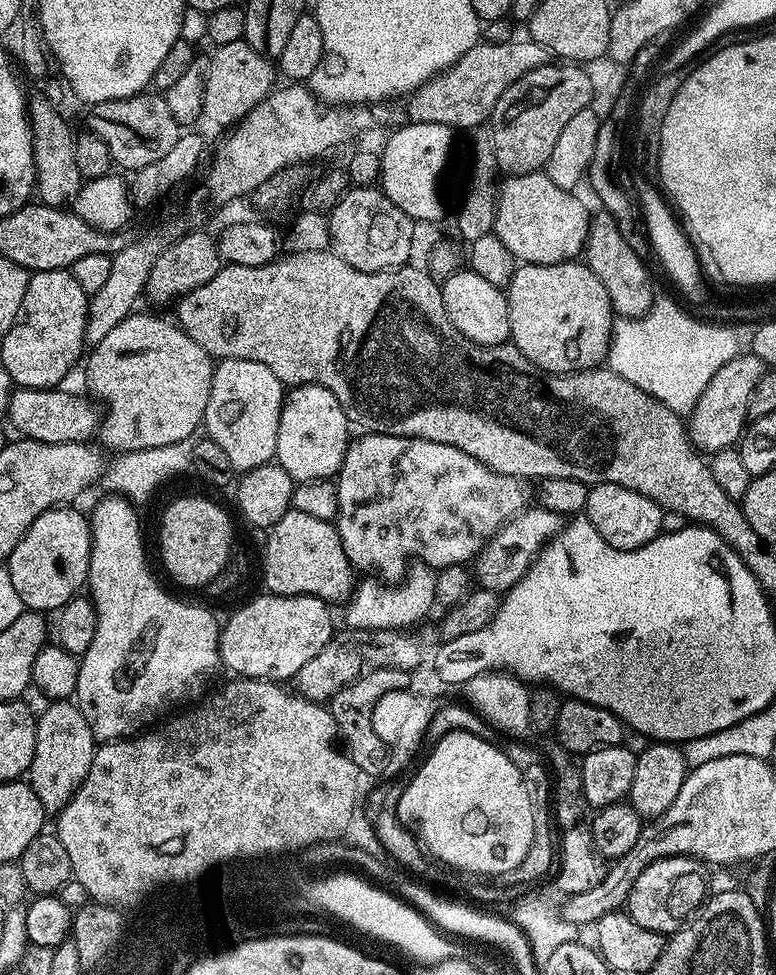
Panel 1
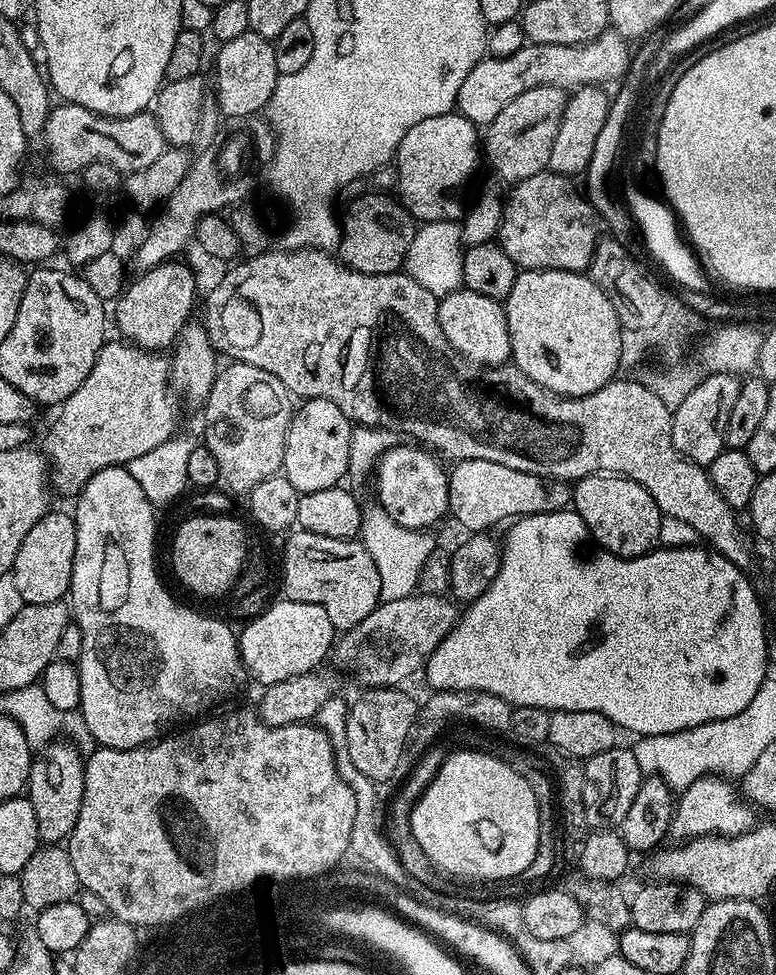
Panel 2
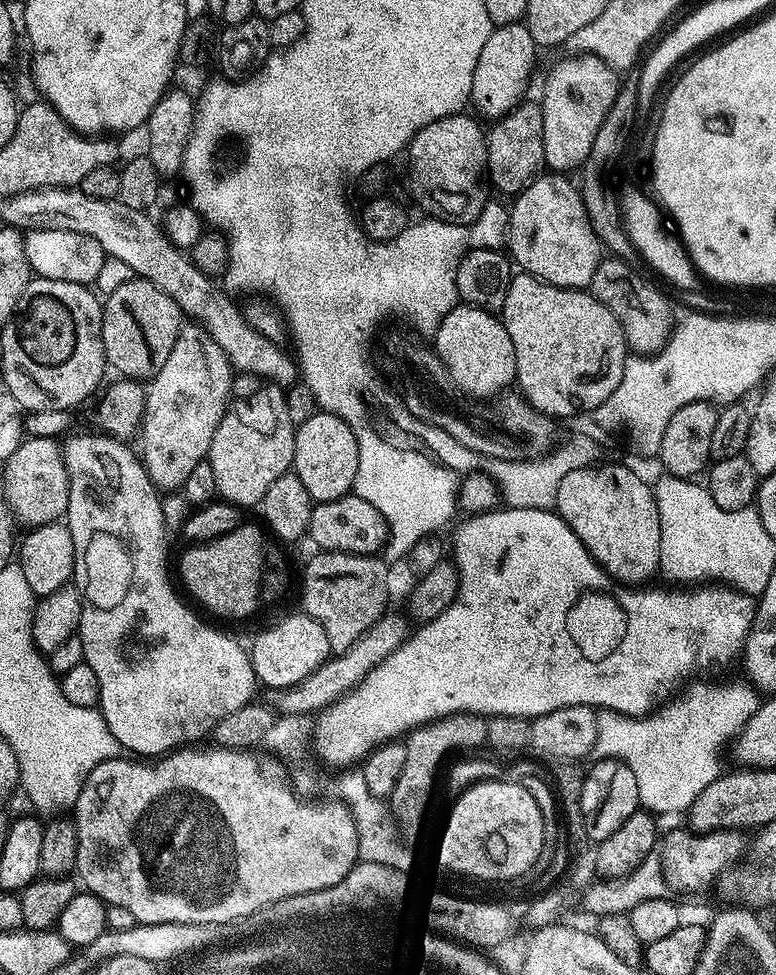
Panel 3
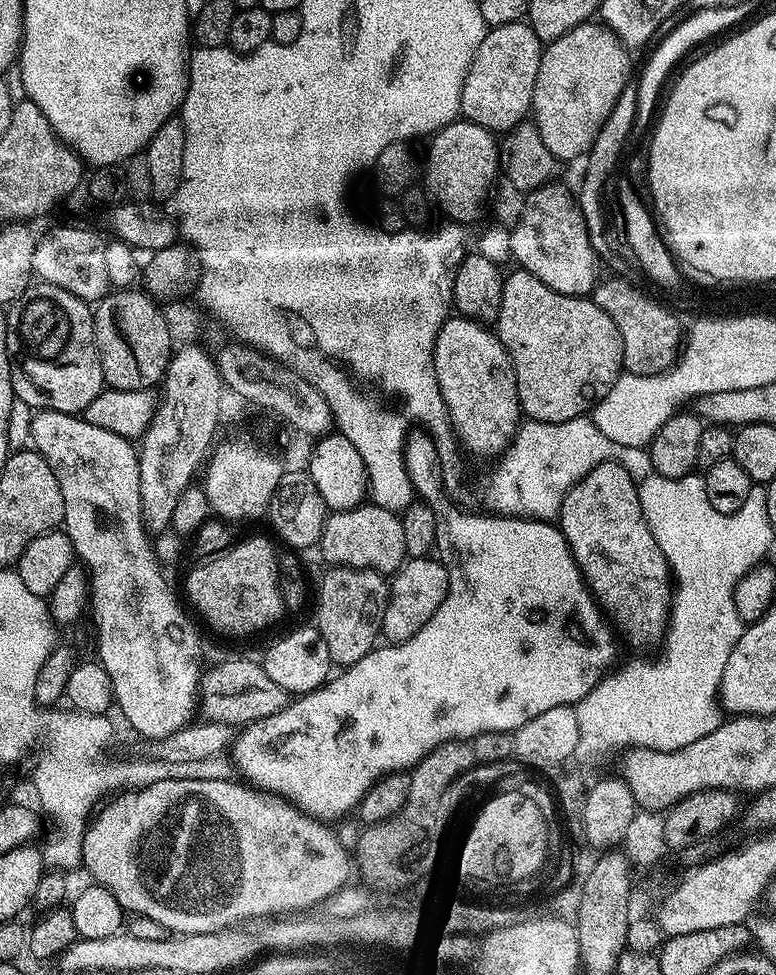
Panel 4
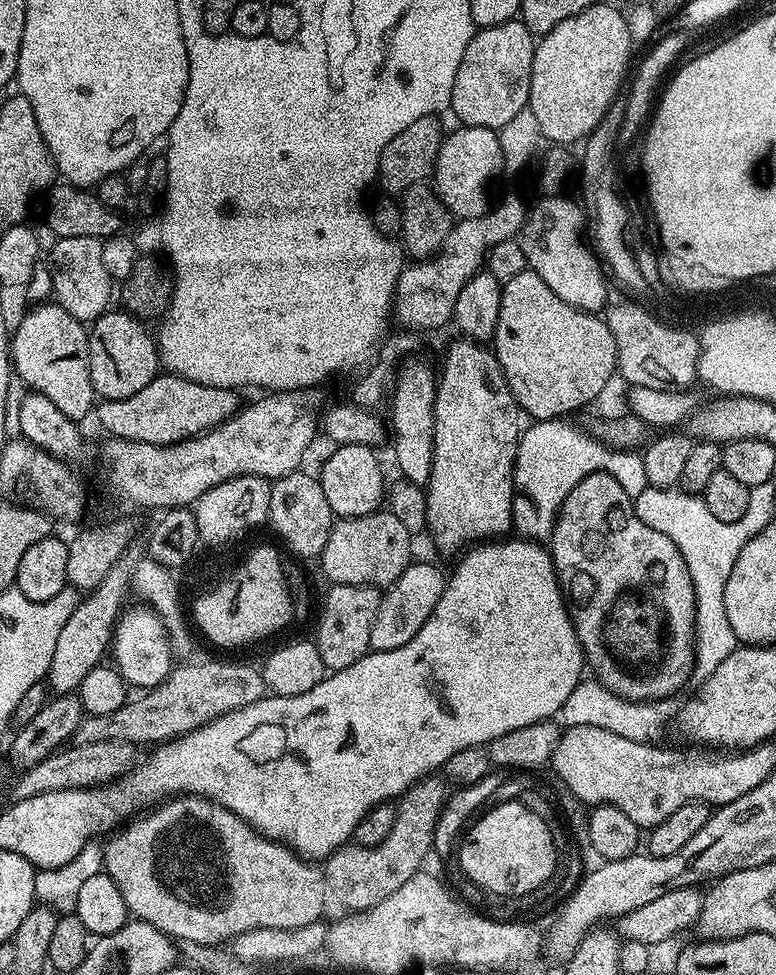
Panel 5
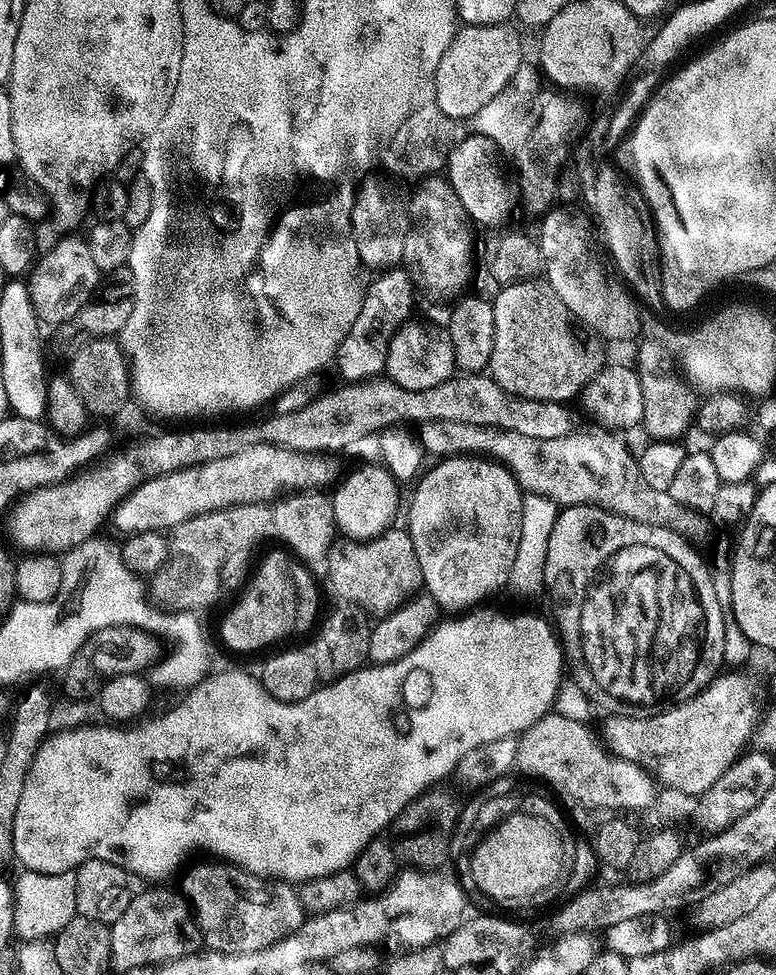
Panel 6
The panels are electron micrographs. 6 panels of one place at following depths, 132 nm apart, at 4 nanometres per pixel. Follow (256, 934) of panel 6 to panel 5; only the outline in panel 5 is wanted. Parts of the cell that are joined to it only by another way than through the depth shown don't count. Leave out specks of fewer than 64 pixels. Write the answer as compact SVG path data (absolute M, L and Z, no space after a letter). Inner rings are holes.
M181 794L129 819L123 827L113 831L105 839L109 839L108 841L103 841L103 871L112 879L114 886L118 886L118 890L122 890L122 898L126 902L129 913L135 919L150 922L155 928L162 930L167 936L173 937L177 941L190 939L193 942L220 946L224 944L223 940L231 942L236 936L246 931L258 930L262 927L280 927L282 930L306 927L308 923L319 921L324 916L322 914L324 912L324 896L326 900L326 889L323 871L315 863L305 860L303 856L297 856L287 844L279 840L269 840L268 837L257 832L251 824L247 824L241 816L226 810L215 800L208 800L204 796Z

